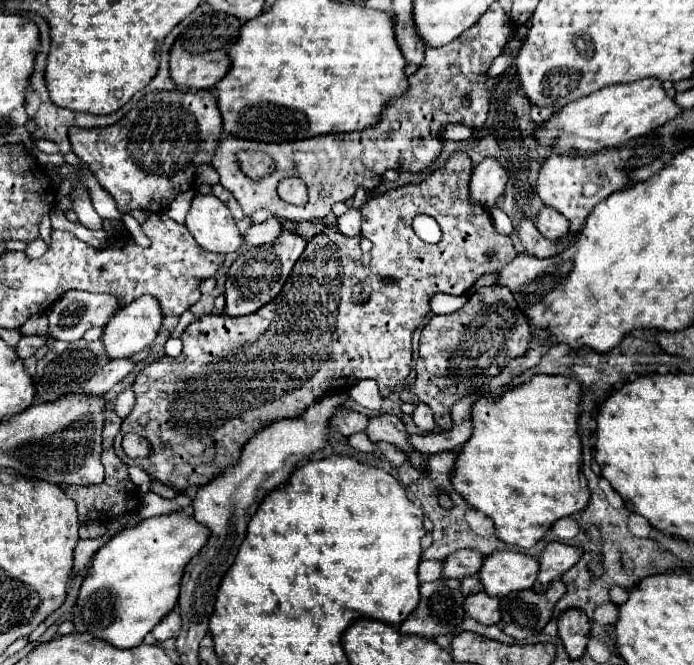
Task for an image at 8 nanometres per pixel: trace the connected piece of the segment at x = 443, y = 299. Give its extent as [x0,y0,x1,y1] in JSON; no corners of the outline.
[430,294,468,314]

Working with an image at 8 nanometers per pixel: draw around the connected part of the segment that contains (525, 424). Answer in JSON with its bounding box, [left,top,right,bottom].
[450,374,590,548]

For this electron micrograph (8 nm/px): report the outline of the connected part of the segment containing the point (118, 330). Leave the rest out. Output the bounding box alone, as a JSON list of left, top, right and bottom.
[100,296,162,360]

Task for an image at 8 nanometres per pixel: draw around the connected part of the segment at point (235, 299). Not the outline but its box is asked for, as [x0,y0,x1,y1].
[226,230,306,316]

